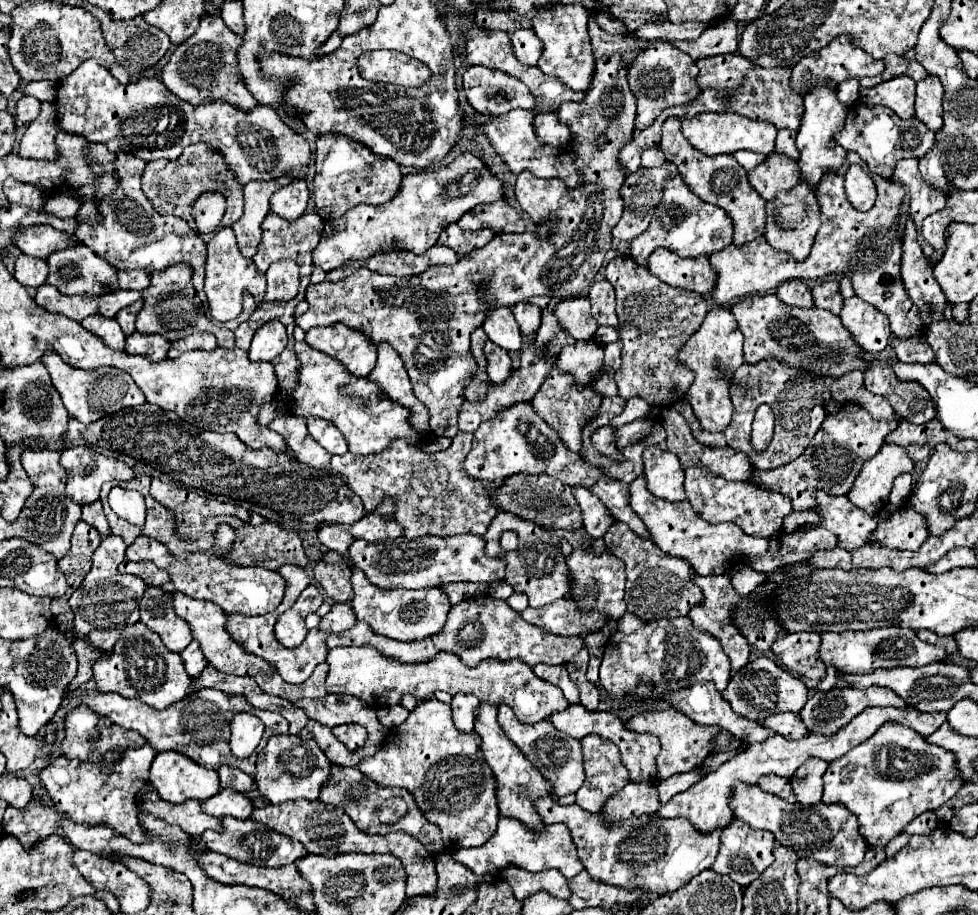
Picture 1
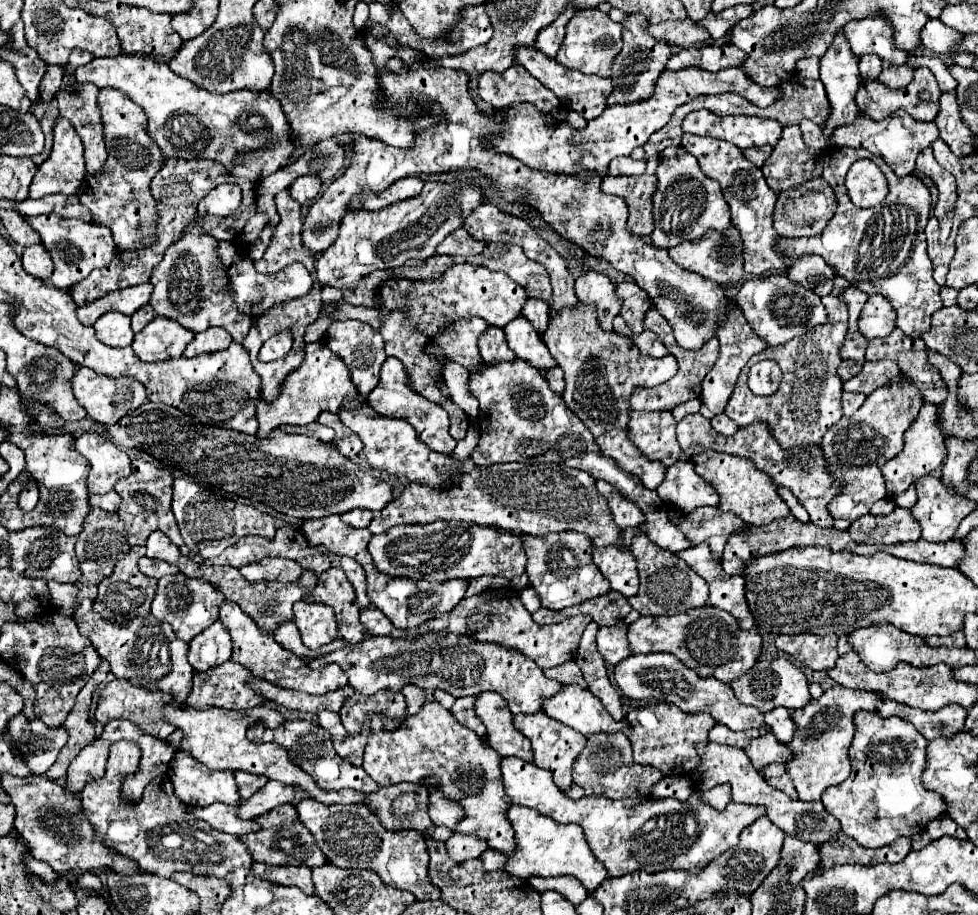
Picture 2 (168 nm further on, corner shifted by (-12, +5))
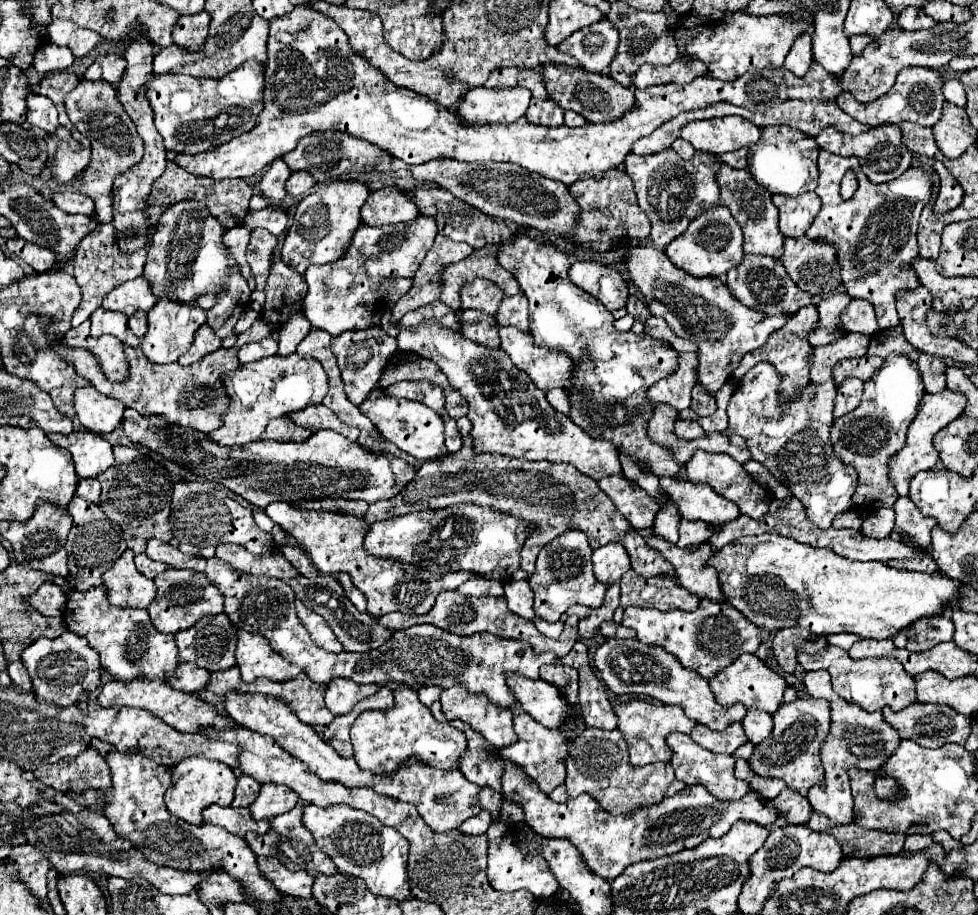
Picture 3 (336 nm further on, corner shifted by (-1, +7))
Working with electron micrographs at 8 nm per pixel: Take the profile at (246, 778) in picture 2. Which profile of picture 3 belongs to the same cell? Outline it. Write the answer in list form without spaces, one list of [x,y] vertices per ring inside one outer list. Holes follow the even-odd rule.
[[[240,775],[232,807],[248,807],[254,801],[254,797],[258,795],[258,789],[260,789],[258,781],[254,781],[250,775]]]

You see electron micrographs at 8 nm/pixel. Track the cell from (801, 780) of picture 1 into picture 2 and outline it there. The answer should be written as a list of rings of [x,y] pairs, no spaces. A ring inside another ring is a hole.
[[[835,685],[835,687],[827,689],[819,699],[813,699],[805,707],[795,709],[791,713],[793,721],[797,725],[797,731],[795,731],[793,739],[787,743],[789,749],[793,751],[793,759],[789,763],[785,763],[785,769],[787,769],[789,777],[793,779],[801,801],[821,801],[821,793],[827,787],[843,783],[847,779],[847,775],[851,773],[847,749],[849,749],[853,733],[855,733],[853,715],[859,709],[875,711],[879,703],[881,703],[881,699],[877,697],[877,693]]]

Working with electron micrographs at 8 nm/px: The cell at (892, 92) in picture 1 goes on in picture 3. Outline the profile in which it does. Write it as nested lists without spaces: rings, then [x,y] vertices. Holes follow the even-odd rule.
[[[906,67],[906,69],[902,69],[902,73],[898,73],[896,83],[890,89],[890,93],[878,97],[876,101],[860,103],[860,101],[854,99],[852,93],[844,91],[836,99],[836,103],[842,111],[846,111],[850,117],[854,117],[856,121],[860,121],[864,125],[882,125],[882,123],[898,125],[898,123],[904,123],[904,121],[912,121],[912,123],[920,123],[922,127],[932,127],[940,119],[940,109],[942,109],[942,103],[944,103],[942,79],[932,69]]]

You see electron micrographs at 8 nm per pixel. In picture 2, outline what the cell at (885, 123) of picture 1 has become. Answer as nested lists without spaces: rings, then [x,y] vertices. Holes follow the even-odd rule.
[[[897,111],[895,115],[891,115],[883,121],[871,121],[869,117],[857,117],[853,123],[849,123],[845,127],[837,127],[837,131],[833,131],[831,141],[837,147],[853,147],[853,149],[863,147],[875,155],[881,155],[897,177],[905,177],[905,175],[913,173],[917,155],[923,149],[927,149],[931,145],[931,141],[937,139],[937,135],[939,135],[939,131],[937,131],[935,123],[919,123],[919,121],[913,121],[913,117],[907,115],[905,111]]]

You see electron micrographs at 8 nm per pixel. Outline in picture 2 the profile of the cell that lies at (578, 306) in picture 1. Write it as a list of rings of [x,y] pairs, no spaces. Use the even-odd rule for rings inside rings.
[[[589,271],[575,281],[575,293],[581,303],[595,305],[601,327],[609,331],[615,315],[621,311],[621,299],[615,293],[615,283],[603,273]]]

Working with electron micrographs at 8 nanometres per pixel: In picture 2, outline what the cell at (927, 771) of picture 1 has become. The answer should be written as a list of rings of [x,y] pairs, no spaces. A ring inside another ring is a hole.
[[[859,711],[853,719],[855,737],[849,747],[851,775],[823,793],[825,809],[839,819],[841,831],[863,847],[885,847],[897,837],[923,833],[925,825],[945,811],[943,799],[923,789],[919,781],[925,769],[927,741],[901,717],[883,719],[877,711]]]

